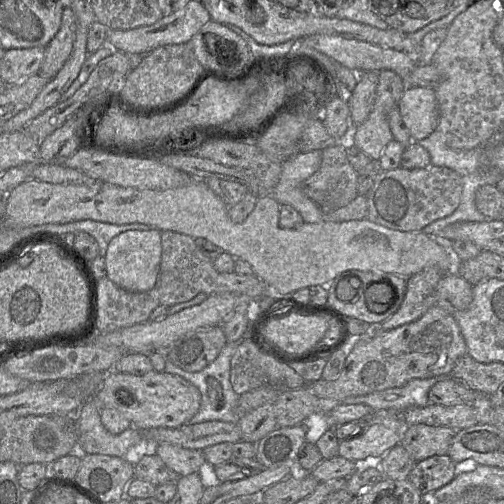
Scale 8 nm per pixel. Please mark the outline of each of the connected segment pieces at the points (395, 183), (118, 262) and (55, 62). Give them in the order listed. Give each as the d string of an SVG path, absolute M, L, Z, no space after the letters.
M446 167L382 170L367 194L367 219L393 230L422 231L430 223L451 215L460 204L462 192L461 176Z
M127 230L108 244L106 276L119 287L131 292L146 292L154 288L160 270L162 254L160 230Z
M65 7L62 12L60 28L45 47L44 60L37 74L47 80L56 76L72 52L75 33L75 14L70 7Z

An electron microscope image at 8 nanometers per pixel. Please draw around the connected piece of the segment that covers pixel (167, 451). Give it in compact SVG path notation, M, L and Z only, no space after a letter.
M159 443L156 454L178 477L199 472L205 463L202 451L170 443Z

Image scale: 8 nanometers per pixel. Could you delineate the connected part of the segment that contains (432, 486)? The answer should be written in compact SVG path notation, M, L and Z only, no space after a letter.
M433 455L416 462L408 479L424 496L445 486L455 477L456 462L448 455Z

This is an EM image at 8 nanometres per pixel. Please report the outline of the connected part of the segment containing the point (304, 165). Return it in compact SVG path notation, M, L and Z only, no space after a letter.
M320 150L296 152L282 162L279 181L272 190L272 197L281 205L290 205L296 209L305 223L323 220L322 210L301 189L302 182L319 169L321 160Z

